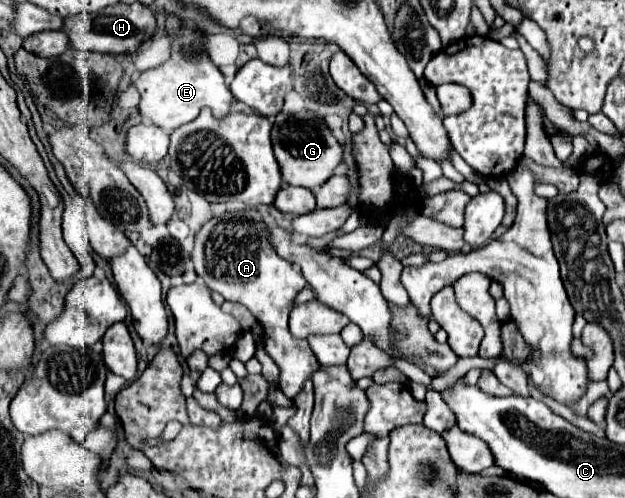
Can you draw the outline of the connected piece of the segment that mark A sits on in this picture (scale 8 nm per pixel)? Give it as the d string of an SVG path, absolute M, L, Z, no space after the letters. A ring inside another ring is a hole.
M255 208L229 210L223 216L209 220L195 236L191 260L197 276L203 278L211 290L219 292L225 300L247 306L263 326L265 350L281 368L279 388L293 400L315 370L319 370L319 362L309 344L295 340L287 328L293 298L307 286L299 266L287 262L275 252L273 244L269 242L269 226Z

